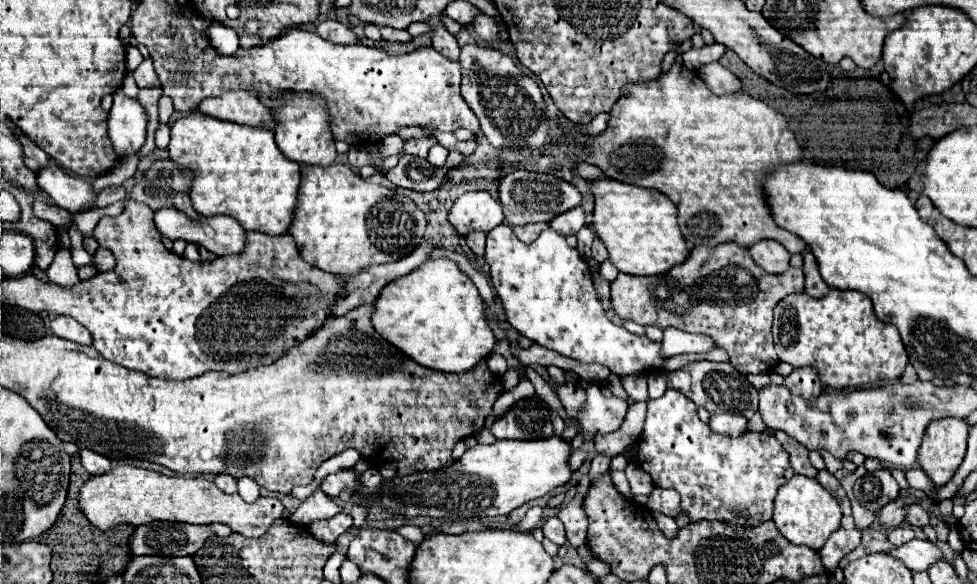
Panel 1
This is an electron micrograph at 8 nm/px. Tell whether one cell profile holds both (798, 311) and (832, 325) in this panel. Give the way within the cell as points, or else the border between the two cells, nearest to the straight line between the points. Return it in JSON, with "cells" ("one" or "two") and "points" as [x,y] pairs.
{"cells":"one","points":[[805,313]]}

